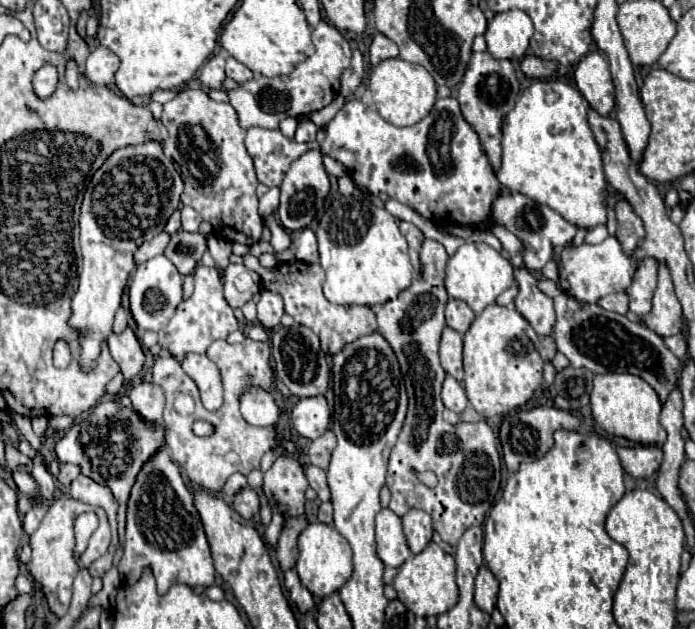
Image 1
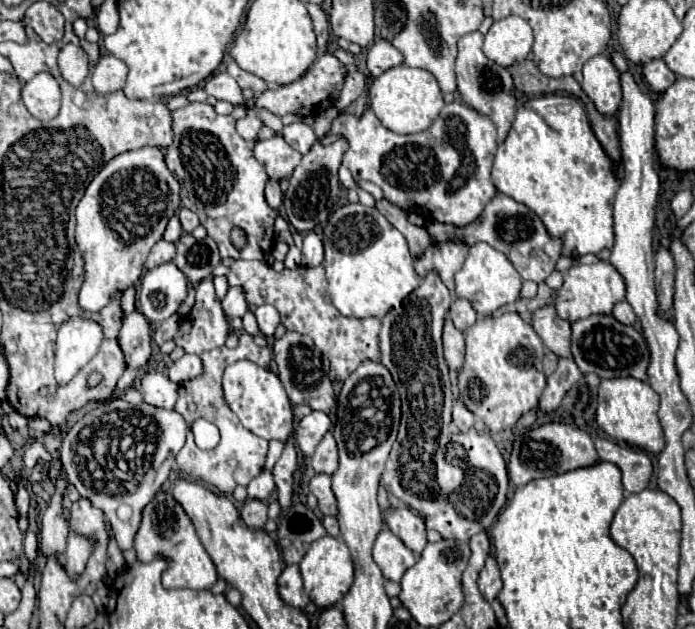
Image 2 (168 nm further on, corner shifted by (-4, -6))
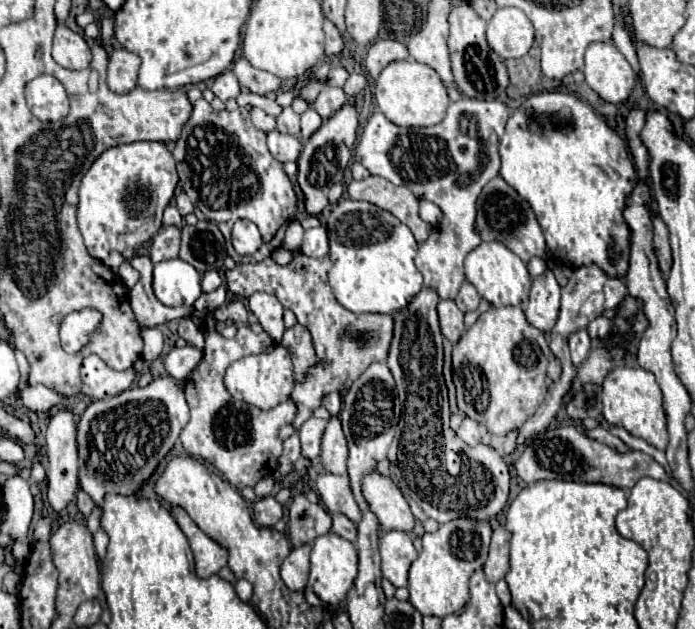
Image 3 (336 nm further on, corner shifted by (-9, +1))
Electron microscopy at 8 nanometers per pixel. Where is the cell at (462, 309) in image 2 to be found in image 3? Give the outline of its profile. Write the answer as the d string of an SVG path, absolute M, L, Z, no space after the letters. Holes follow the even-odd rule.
M464 282L458 296L454 298L456 306L462 310L462 312L470 312L470 310L476 310L478 304L480 304L480 294L476 292L476 288L470 284L470 282Z

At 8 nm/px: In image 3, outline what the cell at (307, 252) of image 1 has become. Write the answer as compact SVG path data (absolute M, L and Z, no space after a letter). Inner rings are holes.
M318 226L318 228L310 228L304 232L304 242L302 242L302 254L306 256L326 256L328 254L328 236L326 236L326 228Z

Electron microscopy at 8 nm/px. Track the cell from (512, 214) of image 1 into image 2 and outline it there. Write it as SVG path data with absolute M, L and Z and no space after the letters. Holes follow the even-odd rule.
M497 193L493 197L493 201L489 201L489 205L485 205L479 219L465 227L429 221L425 225L425 229L429 231L433 241L457 241L457 243L467 243L467 245L475 245L477 241L483 241L483 243L499 249L501 253L505 253L507 259L517 269L517 273L523 279L529 279L535 283L541 283L549 277L549 275L545 275L545 269L555 269L555 263L561 257L561 249L563 249L563 241L549 235L549 231L545 229L543 221L537 217L537 213L533 213L529 207L525 207L523 203L517 203L515 199L511 199L503 193Z

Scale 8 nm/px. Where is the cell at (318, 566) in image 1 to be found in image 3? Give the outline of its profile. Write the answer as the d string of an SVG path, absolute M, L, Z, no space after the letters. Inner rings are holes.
M328 532L324 536L318 536L314 540L312 546L312 554L310 554L310 578L308 578L308 586L316 592L316 596L326 602L326 604L340 604L348 590L354 584L354 578L358 574L358 554L352 542L344 540L342 536Z

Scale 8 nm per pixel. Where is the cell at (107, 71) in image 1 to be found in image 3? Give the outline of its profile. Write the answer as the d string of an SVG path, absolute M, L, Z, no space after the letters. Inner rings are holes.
M124 48L114 50L108 62L108 88L118 94L126 94L136 88L140 58Z

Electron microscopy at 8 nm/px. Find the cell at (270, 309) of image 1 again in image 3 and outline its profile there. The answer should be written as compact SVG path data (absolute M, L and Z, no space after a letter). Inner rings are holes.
M254 292L248 298L248 308L256 314L260 326L270 334L270 338L274 342L280 342L282 332L284 332L284 322L282 322L284 308L278 302L278 298L274 298L274 294Z

